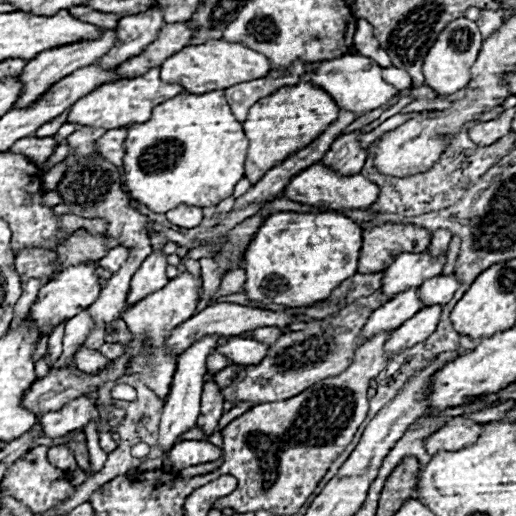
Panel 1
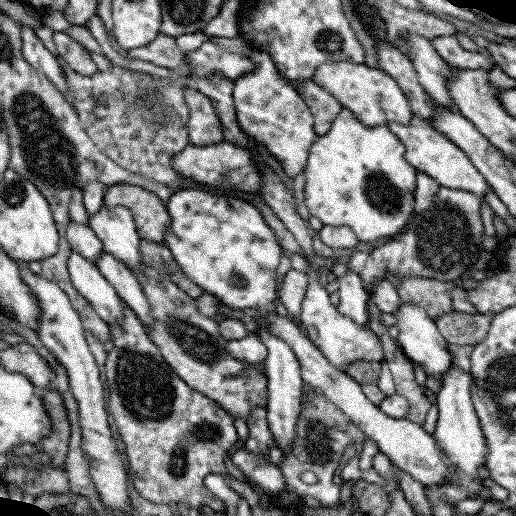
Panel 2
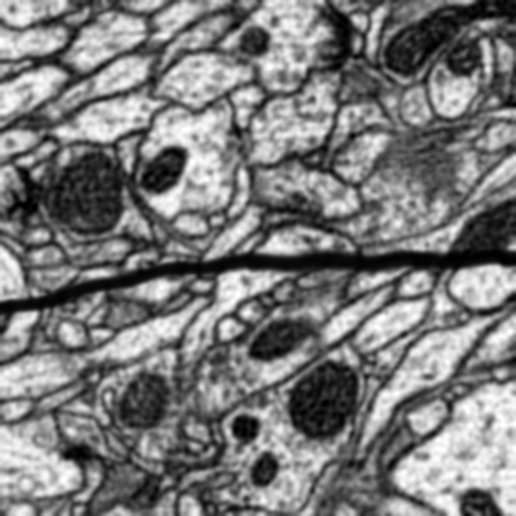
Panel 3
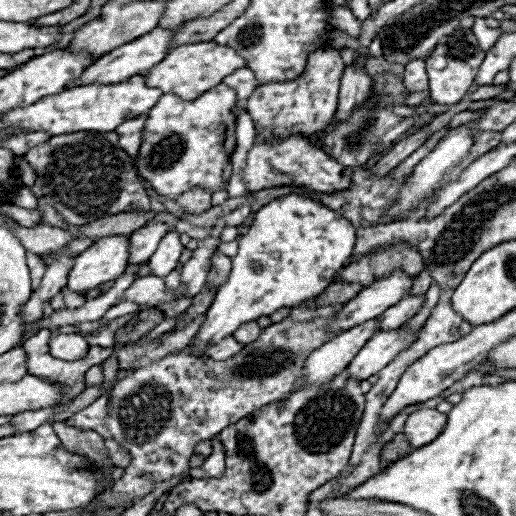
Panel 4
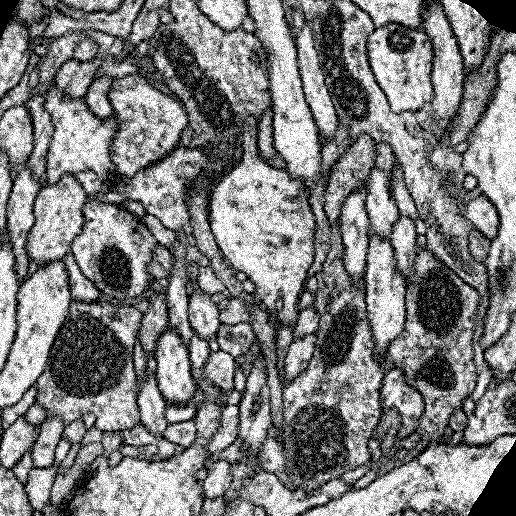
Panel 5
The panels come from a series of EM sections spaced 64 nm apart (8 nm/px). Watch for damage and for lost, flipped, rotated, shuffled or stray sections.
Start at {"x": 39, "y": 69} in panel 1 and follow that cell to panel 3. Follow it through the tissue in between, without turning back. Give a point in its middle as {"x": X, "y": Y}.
{"x": 116, "y": 32}

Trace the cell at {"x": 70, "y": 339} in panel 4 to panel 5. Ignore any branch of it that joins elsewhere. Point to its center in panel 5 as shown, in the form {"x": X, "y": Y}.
{"x": 216, "y": 483}

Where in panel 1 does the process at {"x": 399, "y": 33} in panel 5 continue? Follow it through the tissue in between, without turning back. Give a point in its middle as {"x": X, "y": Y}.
{"x": 491, "y": 305}

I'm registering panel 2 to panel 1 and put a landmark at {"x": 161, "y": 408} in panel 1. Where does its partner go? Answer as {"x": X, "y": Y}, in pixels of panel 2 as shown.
{"x": 301, "y": 431}

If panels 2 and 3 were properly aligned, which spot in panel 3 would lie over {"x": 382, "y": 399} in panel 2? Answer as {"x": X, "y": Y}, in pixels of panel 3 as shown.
{"x": 93, "y": 337}

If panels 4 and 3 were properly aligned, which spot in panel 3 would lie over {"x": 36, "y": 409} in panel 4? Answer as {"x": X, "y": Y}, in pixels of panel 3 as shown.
{"x": 34, "y": 392}

